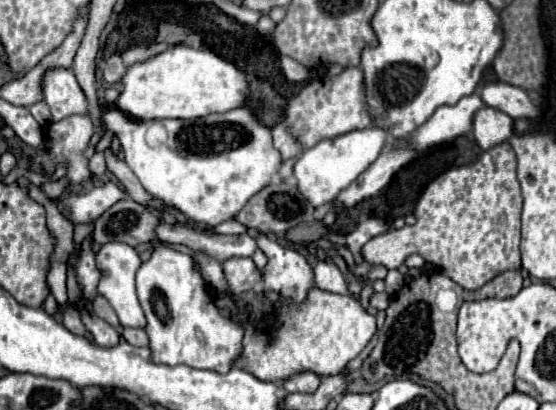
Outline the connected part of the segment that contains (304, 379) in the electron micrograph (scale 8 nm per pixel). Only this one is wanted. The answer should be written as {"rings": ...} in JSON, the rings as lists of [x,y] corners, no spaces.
{"rings":[[[306,371],[306,373],[298,373],[294,377],[290,377],[286,383],[284,383],[284,389],[288,393],[314,393],[320,385],[320,377]]]}

